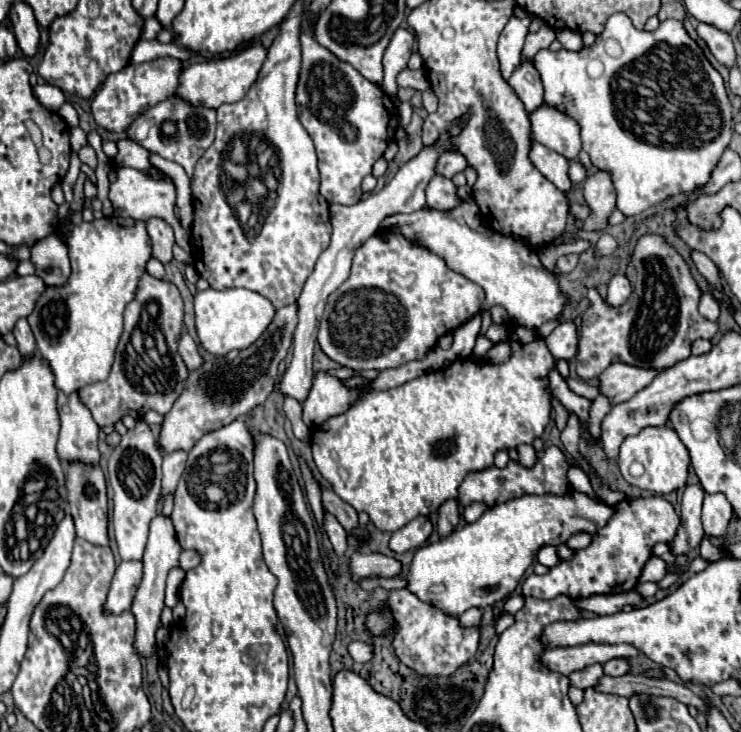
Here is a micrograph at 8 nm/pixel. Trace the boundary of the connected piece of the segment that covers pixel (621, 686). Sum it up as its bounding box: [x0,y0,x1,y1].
[594,675,706,713]

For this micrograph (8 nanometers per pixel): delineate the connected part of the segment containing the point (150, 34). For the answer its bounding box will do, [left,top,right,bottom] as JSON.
[142,17,164,39]

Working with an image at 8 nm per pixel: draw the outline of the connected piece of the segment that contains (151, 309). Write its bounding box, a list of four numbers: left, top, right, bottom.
[78,273,188,427]

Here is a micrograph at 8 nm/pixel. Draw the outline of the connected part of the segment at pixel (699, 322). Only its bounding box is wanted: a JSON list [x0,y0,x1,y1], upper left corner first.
[574,233,716,381]

